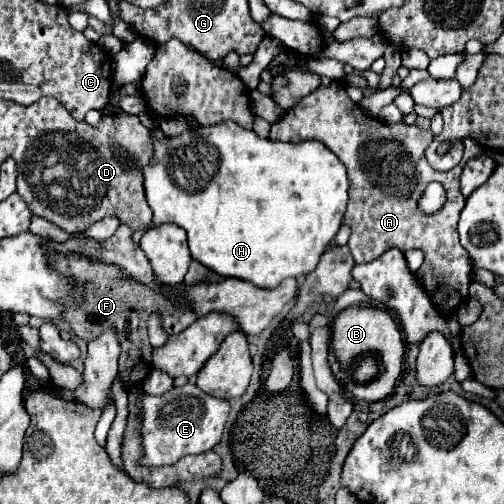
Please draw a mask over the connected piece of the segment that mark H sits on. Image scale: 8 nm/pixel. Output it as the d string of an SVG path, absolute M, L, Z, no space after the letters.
M225 120L221 124L213 124L213 126L195 124L195 126L191 126L189 130L181 132L177 136L165 136L165 140L155 140L153 142L153 156L151 156L147 166L141 166L141 172L143 172L145 198L147 198L147 204L153 210L153 220L149 222L149 226L143 228L143 232L147 232L149 228L155 228L159 224L173 222L187 232L189 250L191 250L191 256L197 262L201 262L203 266L211 268L213 272L217 272L225 278L239 278L239 280L251 282L251 284L261 286L261 288L275 288L285 278L297 278L297 276L313 272L317 268L317 262L319 262L321 254L327 250L329 242L335 238L335 234L341 226L341 218L345 214L345 206L347 206L349 180L347 180L345 166L321 142L317 142L317 140L305 140L305 142L297 142L297 144L293 144L293 142L273 142L269 138L257 138L257 134L253 130L241 128L239 124L233 124L231 120L229 122Z

